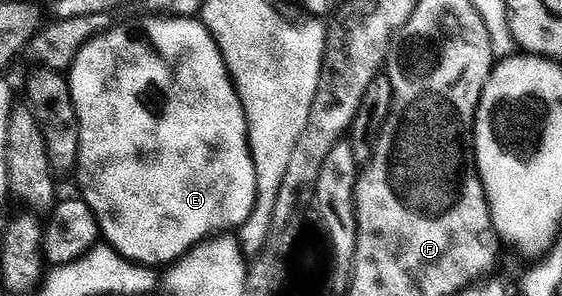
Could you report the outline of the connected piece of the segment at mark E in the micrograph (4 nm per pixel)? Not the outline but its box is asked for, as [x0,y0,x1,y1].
[66,18,256,266]

